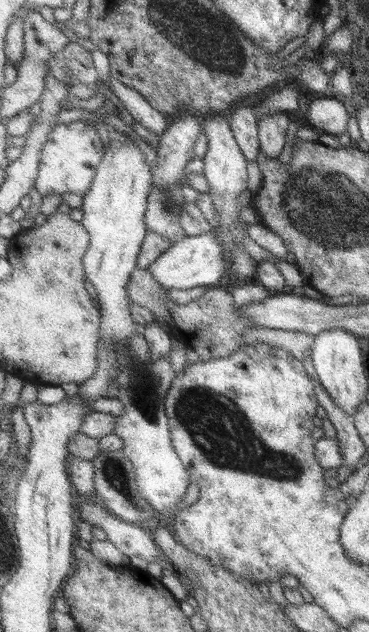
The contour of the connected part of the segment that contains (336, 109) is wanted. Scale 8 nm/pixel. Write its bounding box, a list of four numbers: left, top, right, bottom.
[307,94,348,139]

